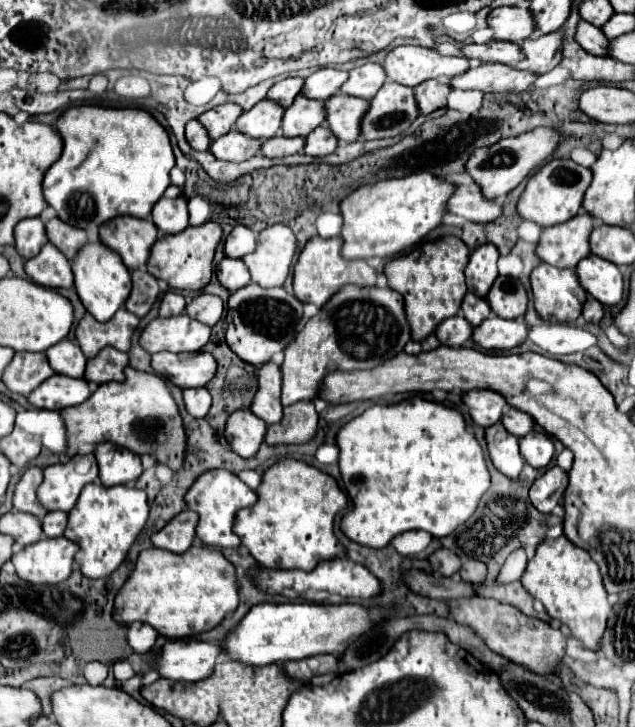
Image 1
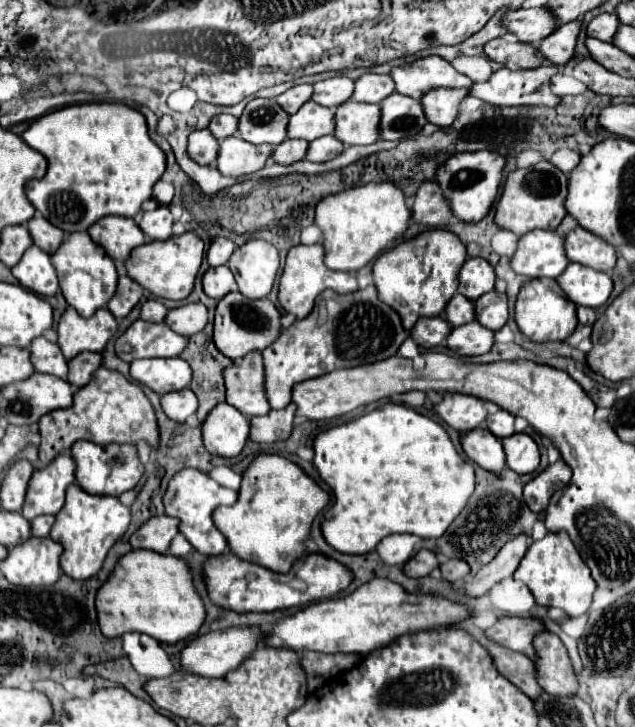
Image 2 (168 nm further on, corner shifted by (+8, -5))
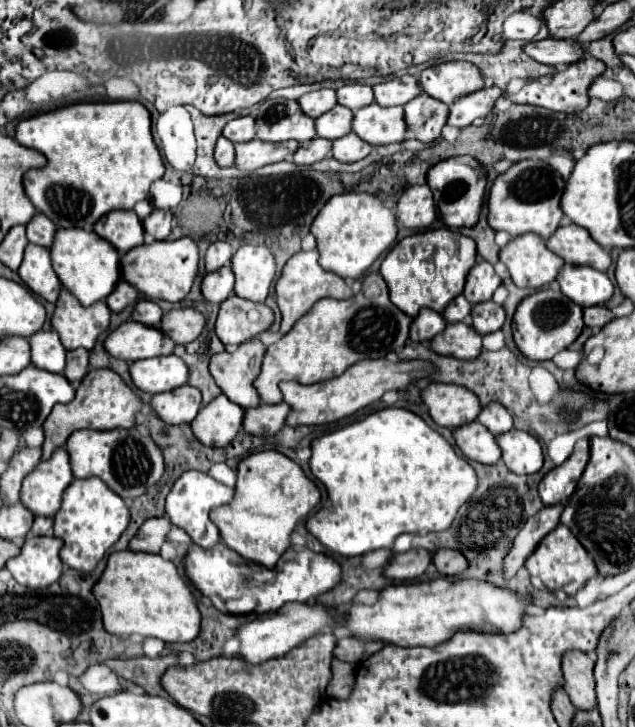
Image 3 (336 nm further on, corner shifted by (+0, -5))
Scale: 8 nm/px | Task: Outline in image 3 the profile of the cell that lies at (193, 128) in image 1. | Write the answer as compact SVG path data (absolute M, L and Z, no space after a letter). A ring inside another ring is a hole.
M220 136L218 142L216 142L216 150L214 150L214 158L218 162L218 166L222 168L228 168L228 166L234 166L234 144Z

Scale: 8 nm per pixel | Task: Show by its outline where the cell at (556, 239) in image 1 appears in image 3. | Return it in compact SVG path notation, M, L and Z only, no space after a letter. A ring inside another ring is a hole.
M522 234L512 238L500 250L500 262L508 268L518 288L538 290L550 284L562 268L562 258L546 250L538 234Z

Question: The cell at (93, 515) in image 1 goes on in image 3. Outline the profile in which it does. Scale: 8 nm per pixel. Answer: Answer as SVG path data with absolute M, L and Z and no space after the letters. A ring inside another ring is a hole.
M88 478L88 480L74 480L68 488L66 494L62 498L62 510L58 510L58 514L54 516L54 536L62 538L64 546L60 550L60 558L64 564L68 564L74 570L80 572L90 572L96 568L96 564L102 560L102 556L106 554L106 550L120 538L120 534L126 530L130 522L130 512L124 504L122 498L118 498L118 494L114 494L110 488L104 486L102 480L98 478Z

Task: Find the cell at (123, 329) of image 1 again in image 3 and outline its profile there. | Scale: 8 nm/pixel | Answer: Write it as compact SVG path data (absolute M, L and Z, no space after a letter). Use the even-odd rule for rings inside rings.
M62 288L50 322L66 350L74 348L92 350L98 334L108 330L110 310L106 302L82 306L66 288Z

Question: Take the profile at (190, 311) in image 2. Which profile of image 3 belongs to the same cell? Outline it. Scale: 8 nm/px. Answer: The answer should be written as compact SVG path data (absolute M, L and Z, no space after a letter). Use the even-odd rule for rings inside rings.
M178 308L170 310L162 316L160 330L172 338L176 344L188 344L196 340L204 328L204 316L194 308Z

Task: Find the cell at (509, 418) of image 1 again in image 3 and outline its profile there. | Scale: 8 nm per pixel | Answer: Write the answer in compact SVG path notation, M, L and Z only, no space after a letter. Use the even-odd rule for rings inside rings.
M490 402L490 406L484 406L482 414L478 414L478 422L492 430L494 436L512 430L512 414L498 402Z

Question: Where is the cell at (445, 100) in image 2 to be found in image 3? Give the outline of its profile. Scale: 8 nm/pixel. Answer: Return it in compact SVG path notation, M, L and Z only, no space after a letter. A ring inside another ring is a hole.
M496 86L490 88L482 88L474 94L462 96L458 98L452 106L450 106L450 116L448 116L448 126L456 126L456 128L466 128L470 124L474 124L474 120L478 118L486 118L496 100L502 96L504 92L498 90Z

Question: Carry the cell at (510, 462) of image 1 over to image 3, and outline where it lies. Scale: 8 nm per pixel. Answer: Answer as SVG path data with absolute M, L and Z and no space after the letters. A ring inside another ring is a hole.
M470 422L454 430L454 442L462 454L480 464L494 464L500 460L500 448L496 438L480 422Z

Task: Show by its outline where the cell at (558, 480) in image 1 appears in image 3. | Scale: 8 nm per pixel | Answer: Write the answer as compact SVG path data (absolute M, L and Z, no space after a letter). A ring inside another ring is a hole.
M582 438L576 442L570 458L564 464L552 468L542 478L538 492L546 506L552 506L570 498L570 494L576 490L576 484L586 468L588 458L590 458L590 438Z

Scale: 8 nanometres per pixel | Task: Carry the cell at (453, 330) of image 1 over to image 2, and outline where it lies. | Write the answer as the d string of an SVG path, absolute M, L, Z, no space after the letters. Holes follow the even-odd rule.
M436 316L436 318L420 318L416 322L416 326L412 328L410 336L424 348L434 348L434 346L440 346L444 344L444 340L448 338L448 334L452 332L452 326Z

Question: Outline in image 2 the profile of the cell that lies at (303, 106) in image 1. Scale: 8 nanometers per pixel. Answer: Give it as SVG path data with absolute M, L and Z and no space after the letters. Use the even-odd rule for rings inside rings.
M306 102L296 114L290 116L288 138L302 138L302 140L316 140L326 134L334 134L334 110L322 108L316 102Z

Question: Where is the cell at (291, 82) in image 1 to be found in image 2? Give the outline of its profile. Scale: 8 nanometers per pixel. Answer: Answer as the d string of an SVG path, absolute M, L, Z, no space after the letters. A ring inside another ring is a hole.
M300 84L300 86L292 86L290 90L282 92L276 102L282 106L282 110L286 110L288 114L298 112L298 108L308 102L312 96L312 84Z

